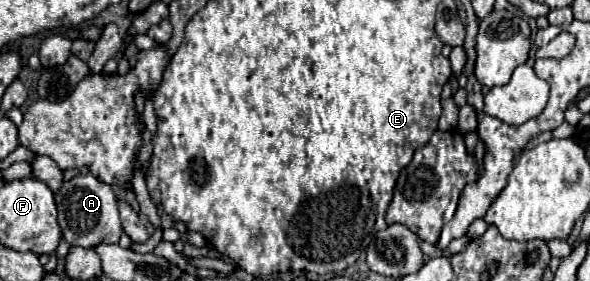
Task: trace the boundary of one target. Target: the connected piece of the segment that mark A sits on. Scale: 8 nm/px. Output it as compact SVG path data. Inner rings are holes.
M77 175L63 183L57 193L57 211L59 211L59 225L63 231L63 239L69 245L79 247L95 247L101 241L117 243L123 229L117 211L117 197L111 185L99 181L93 175Z

